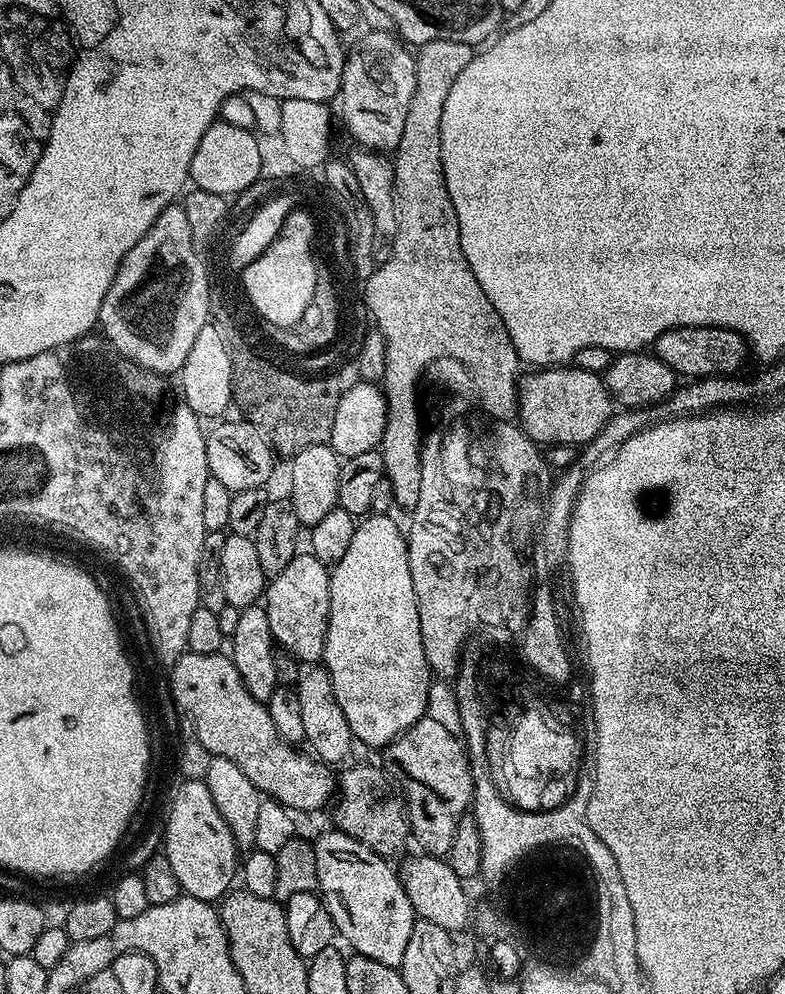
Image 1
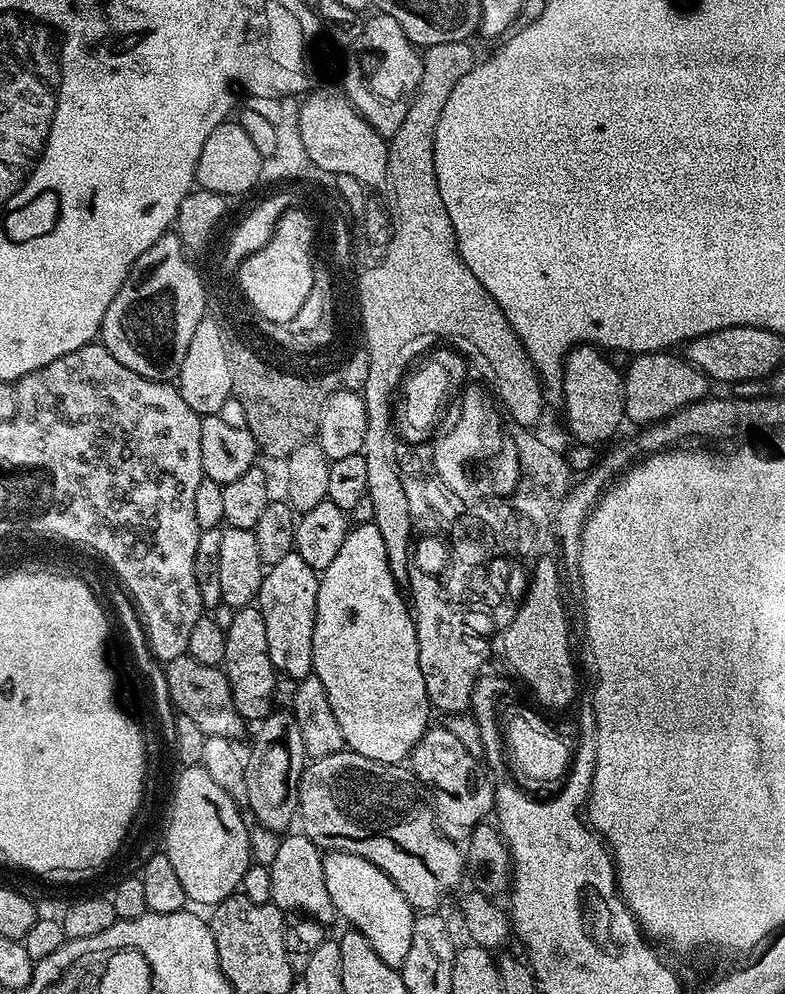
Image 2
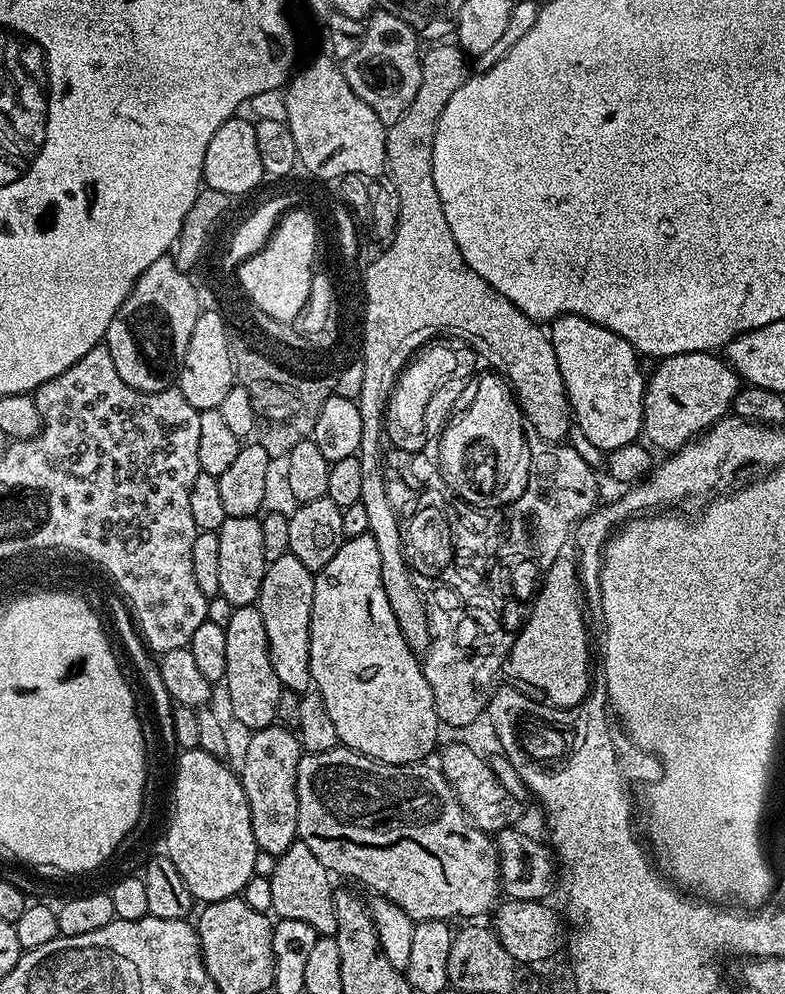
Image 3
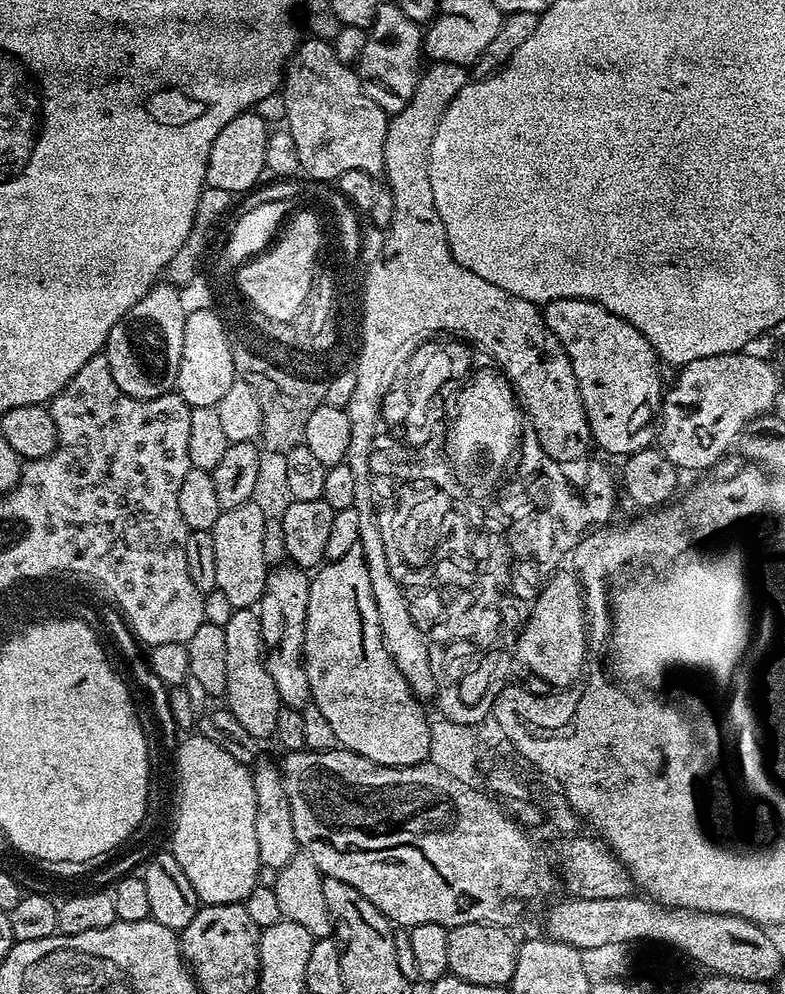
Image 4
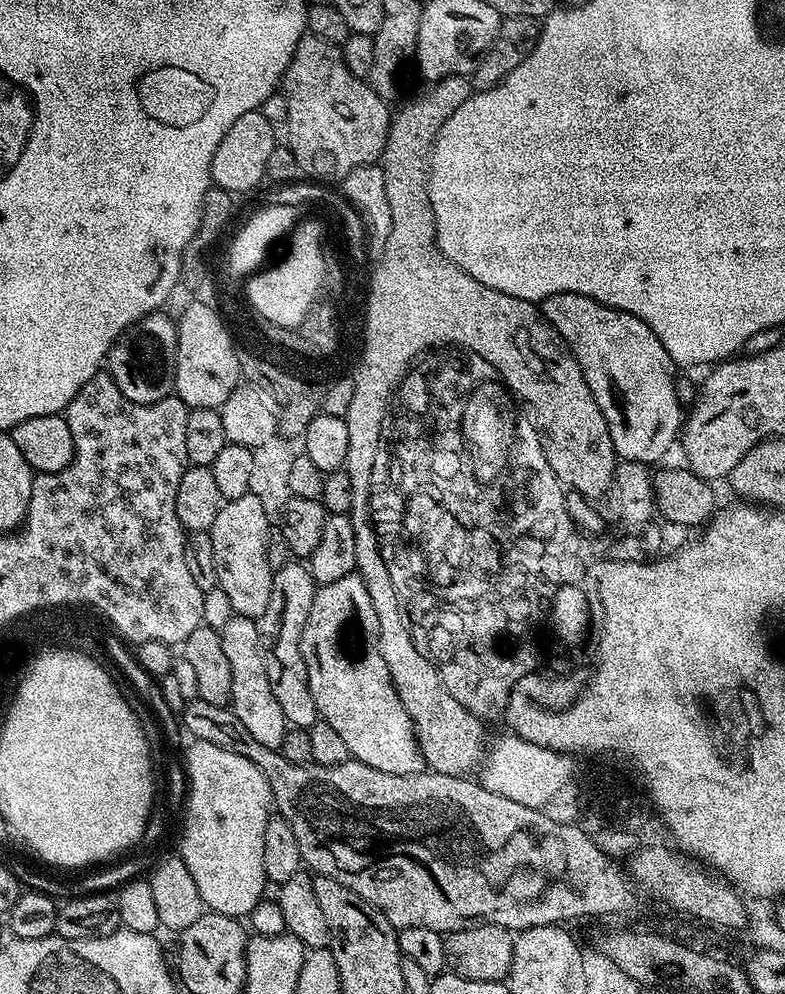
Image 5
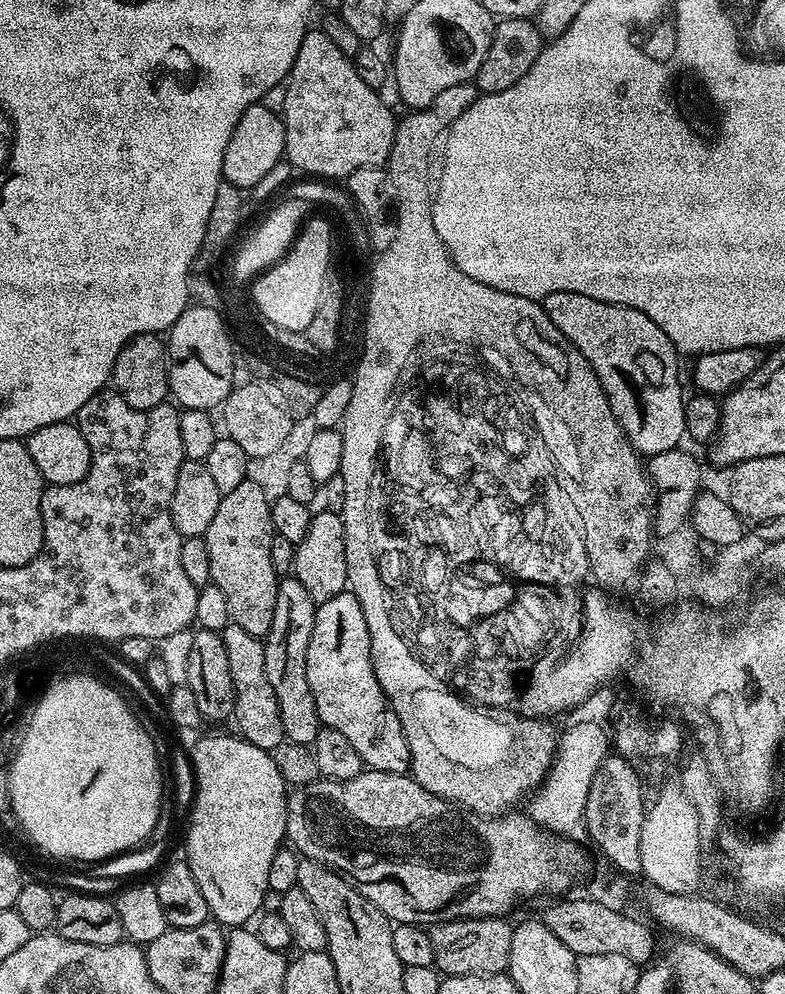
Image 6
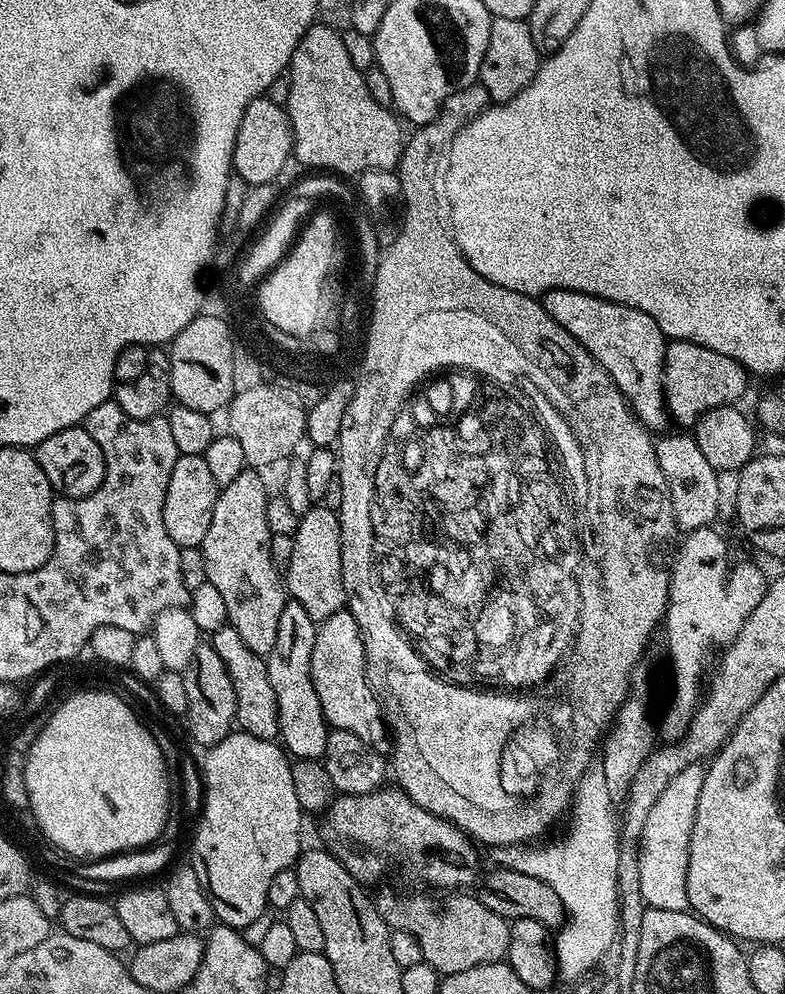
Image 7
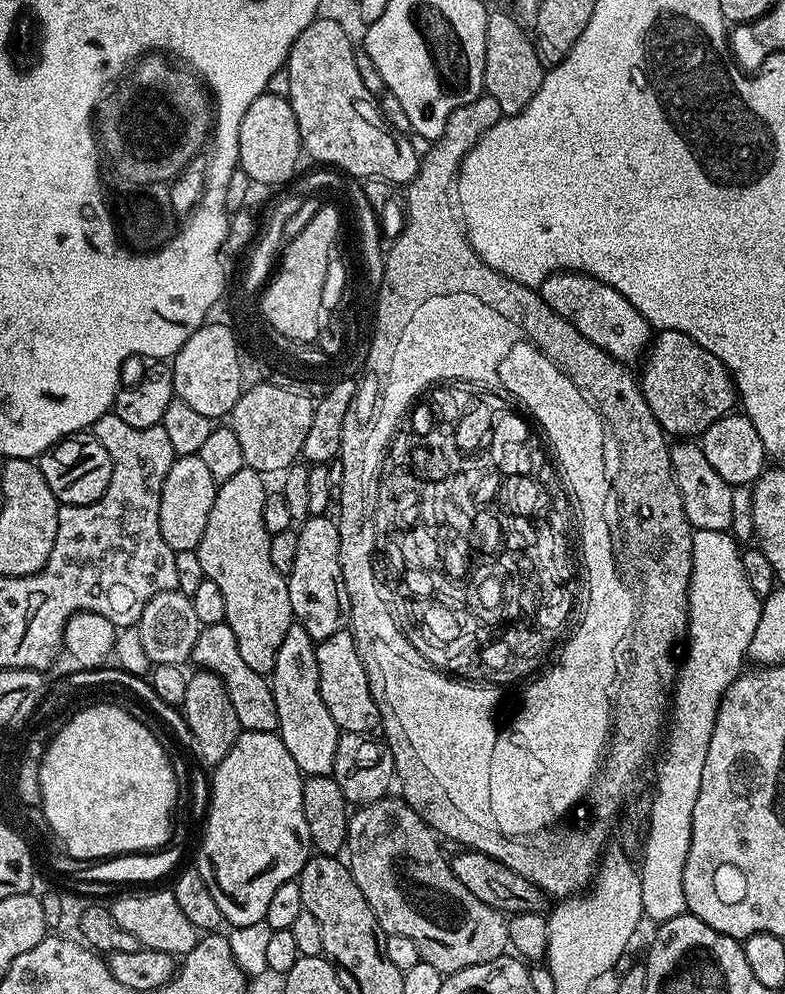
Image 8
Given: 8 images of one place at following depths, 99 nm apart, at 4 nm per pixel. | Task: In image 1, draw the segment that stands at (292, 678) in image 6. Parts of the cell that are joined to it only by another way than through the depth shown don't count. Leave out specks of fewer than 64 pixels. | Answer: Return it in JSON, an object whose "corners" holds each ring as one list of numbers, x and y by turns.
{"corners":[[297,551,296,557,289,562,282,574,271,577,267,581,262,603,266,610,266,618,270,618,270,634,273,641,281,649,287,651,301,665,319,664,323,661,326,650,326,630,330,614,330,568,329,565,318,562,311,551]]}

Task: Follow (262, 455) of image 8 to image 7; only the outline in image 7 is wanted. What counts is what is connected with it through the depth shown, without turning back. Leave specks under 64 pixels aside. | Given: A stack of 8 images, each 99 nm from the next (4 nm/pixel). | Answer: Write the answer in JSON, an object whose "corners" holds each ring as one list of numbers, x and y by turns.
{"corners":[[262,384,242,393,235,393,227,406,227,431,238,438,242,450,246,453,246,465,249,469,259,470,278,458,289,458,306,436,306,412,295,399,289,398,273,386]]}

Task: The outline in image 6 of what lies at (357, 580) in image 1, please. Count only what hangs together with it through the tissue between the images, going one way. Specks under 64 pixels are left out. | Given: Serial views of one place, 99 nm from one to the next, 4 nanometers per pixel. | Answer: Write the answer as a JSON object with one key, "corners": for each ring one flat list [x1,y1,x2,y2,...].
{"corners":[[340,592,317,607,314,630,310,634,310,646,306,650,306,682,310,682,310,694,314,694,314,706,318,706,321,725,339,730,352,743,354,750,358,750,358,754,371,771,409,771,410,750,406,744,405,733,400,724,387,724,387,720,390,720,390,709,388,701,384,698,382,686,378,686,378,678,374,674,370,658,370,630,366,630,362,606,358,606,358,598,353,592]]}

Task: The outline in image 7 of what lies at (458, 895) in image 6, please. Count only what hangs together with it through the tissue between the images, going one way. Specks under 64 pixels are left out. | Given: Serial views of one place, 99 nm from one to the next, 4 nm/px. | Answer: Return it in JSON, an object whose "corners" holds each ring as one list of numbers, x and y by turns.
{"corners":[[381,787,370,794,358,794,357,796,337,795,319,817,320,836,323,847,329,852,335,852,344,861,346,870,361,885,369,886,379,878,383,872,388,872,392,867,401,868,408,876,429,884,432,890,464,890,467,884,475,885,478,875,472,867,476,864,476,848,471,836,465,834,458,826,454,826,448,820,438,818,422,806,418,806,400,791,399,787]]}

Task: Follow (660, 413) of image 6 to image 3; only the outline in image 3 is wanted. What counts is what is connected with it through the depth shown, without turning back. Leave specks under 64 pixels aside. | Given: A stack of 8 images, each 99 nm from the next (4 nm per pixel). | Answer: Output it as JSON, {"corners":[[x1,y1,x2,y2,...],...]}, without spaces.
{"corners":[[568,316,568,340,576,344,576,365,566,376,566,391,568,407,574,413,574,424,580,427,580,432,596,448,601,448,604,454,618,447,626,447,641,435,644,426,644,385,646,372,640,369,642,363,634,346,626,342,618,334,598,326,581,316]]}

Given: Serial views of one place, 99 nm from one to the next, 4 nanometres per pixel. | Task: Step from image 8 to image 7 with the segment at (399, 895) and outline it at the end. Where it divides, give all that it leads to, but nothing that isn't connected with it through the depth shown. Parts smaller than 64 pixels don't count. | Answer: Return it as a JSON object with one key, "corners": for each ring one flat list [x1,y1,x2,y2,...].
{"corners":[[396,892,375,893,378,914,388,923,389,929,409,932,418,938,422,946,424,963,434,966,441,977,462,974,462,970,474,970,474,966,499,964,507,957,510,946,510,924,503,916,486,910,475,895,428,894,432,896,399,896]]}

